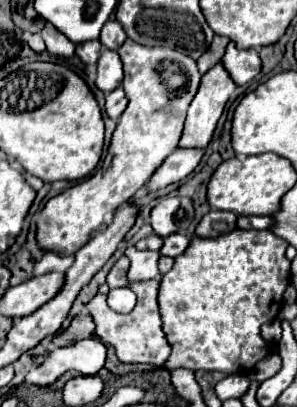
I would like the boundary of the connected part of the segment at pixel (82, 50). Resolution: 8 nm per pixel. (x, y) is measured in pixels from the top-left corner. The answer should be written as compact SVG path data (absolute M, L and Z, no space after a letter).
M86 41L86 43L76 45L76 55L80 57L84 65L94 65L100 57L100 51L102 51L100 41Z

